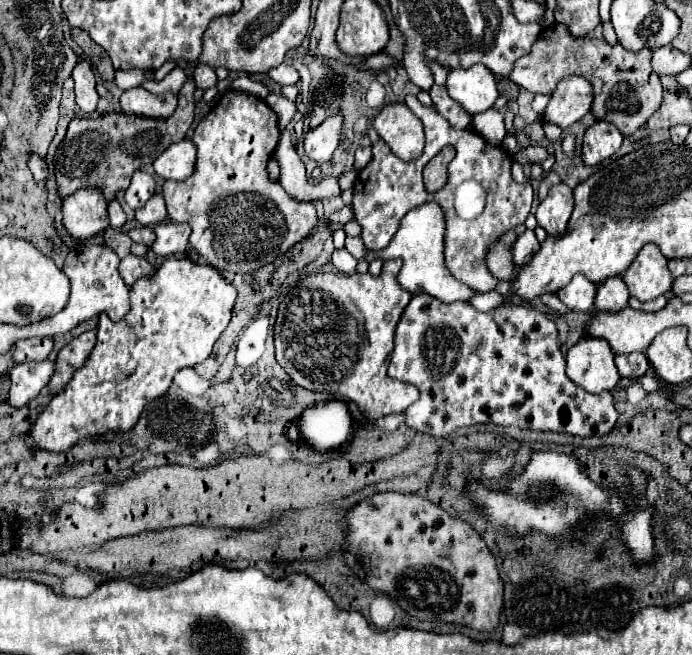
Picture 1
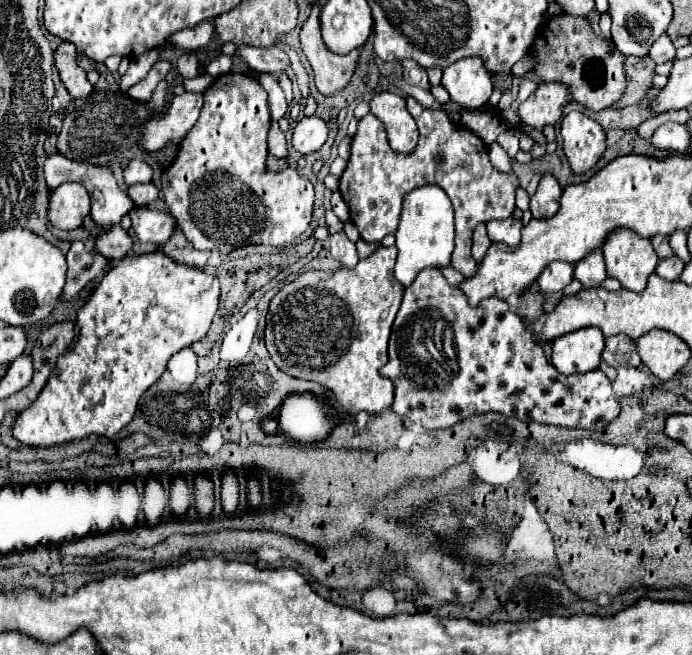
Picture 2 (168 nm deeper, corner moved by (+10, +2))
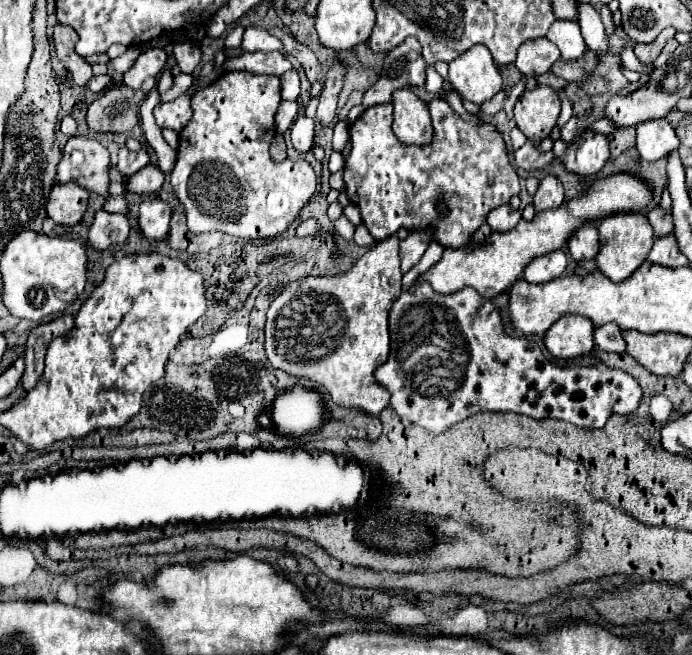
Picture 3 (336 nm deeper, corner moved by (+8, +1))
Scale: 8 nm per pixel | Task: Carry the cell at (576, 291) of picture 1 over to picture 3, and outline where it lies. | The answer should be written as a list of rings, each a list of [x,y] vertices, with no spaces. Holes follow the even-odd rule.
[[[550,252],[548,256],[536,256],[528,268],[524,268],[524,280],[530,284],[544,284],[564,274],[566,256],[564,252]]]

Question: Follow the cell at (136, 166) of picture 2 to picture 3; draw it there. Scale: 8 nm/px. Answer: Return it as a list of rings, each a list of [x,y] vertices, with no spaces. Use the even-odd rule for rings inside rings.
[[[122,144],[120,150],[118,150],[118,172],[120,172],[124,178],[132,176],[132,174],[138,172],[140,168],[144,168],[148,162],[150,162],[150,156],[148,156],[148,152],[146,152],[144,148],[138,150],[138,152],[134,152],[134,150],[130,150],[126,144]]]

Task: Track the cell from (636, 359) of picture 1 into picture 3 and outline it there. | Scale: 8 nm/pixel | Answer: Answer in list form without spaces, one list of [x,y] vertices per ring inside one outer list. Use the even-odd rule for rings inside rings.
[[[604,324],[600,328],[594,328],[594,344],[604,352],[624,352],[626,342],[620,334],[618,324]]]

